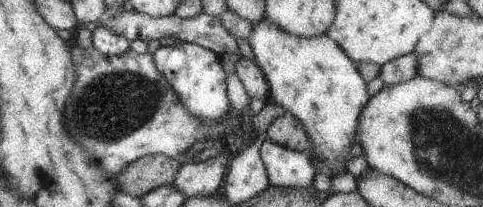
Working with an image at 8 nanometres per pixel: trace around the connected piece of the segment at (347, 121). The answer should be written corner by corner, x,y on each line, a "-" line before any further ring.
267,18
253,24
253,32
249,36
248,43
253,50
253,60
267,79
268,100
283,106
287,113
295,116
305,126
307,136
311,138
311,148
305,153
309,157
315,156
319,162
323,162
329,168
331,177
346,172
345,164
352,157
351,148
357,141
359,116
370,98
367,93
367,83
361,78
354,60
351,60
327,34
319,34
319,36
311,36
311,38
293,36
293,34
287,34
281,28
273,26

